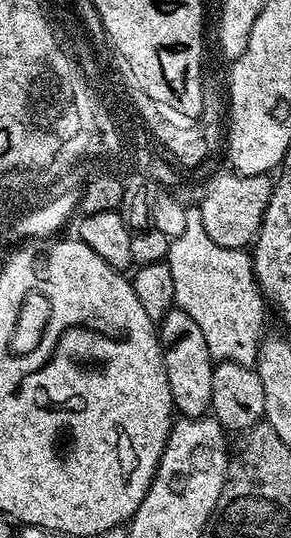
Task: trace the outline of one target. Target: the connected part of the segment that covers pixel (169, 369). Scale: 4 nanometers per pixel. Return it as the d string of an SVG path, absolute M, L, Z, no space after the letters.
M177 305L162 318L156 330L158 341L162 344L162 364L168 377L168 389L174 402L174 411L183 419L209 416L212 405L212 373L216 360L208 351L203 330Z

